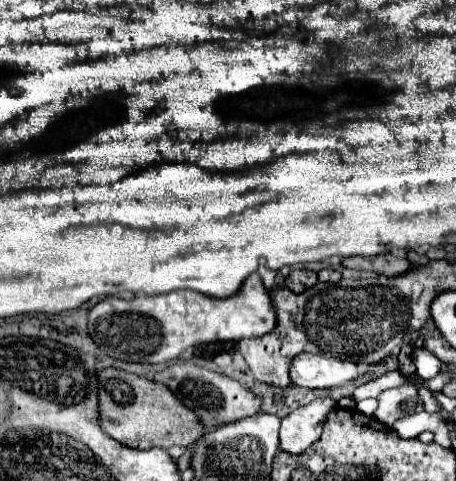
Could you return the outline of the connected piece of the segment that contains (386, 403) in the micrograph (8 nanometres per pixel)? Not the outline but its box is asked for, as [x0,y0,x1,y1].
[372,385,422,427]

